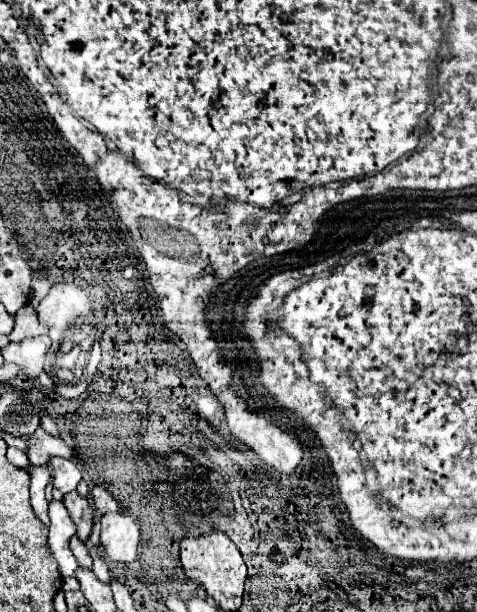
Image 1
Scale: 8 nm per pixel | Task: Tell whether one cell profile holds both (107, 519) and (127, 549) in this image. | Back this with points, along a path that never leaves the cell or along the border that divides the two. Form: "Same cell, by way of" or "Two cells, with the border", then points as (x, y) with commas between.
Same cell, by way of (128, 547)

